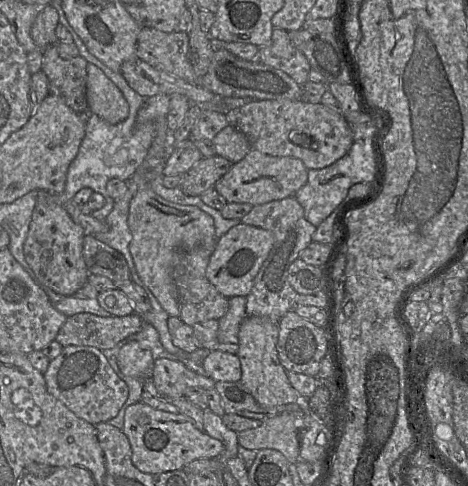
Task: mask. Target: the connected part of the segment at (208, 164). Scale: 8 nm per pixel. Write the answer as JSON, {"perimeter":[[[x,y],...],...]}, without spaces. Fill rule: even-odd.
{"perimeter":[[[217,155],[202,158],[184,175],[181,190],[187,196],[201,196],[207,190],[214,189],[216,183],[232,166],[232,162]]]}

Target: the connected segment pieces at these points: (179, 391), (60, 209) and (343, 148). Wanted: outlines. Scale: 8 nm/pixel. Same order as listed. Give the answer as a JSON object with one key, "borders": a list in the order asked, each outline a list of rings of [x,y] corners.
{"borders":[[[[168,358],[154,360],[151,380],[162,396],[179,398],[191,387],[204,390],[215,388],[215,381],[188,369],[182,361]]],[[[39,192],[24,243],[24,256],[39,285],[45,285],[61,295],[72,295],[81,289],[89,278],[83,258],[83,242],[86,233],[73,221],[69,208],[56,203],[57,195],[51,192]]],[[[256,100],[226,113],[229,125],[241,131],[252,149],[274,157],[300,159],[308,170],[323,169],[351,148],[354,140],[339,107],[305,100]]]]}

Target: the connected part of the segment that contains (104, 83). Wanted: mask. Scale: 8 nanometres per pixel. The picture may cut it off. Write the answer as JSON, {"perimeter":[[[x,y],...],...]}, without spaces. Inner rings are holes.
{"perimeter":[[[92,63],[87,67],[86,96],[90,114],[109,124],[121,123],[129,115],[129,104],[123,93]]]}

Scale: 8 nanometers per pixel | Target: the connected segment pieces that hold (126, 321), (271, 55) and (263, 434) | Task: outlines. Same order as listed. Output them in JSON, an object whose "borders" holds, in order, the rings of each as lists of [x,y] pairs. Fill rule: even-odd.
{"borders":[[[[86,312],[77,313],[67,317],[55,340],[63,347],[92,346],[102,351],[138,333],[143,321],[142,316],[135,312],[125,316],[105,317]]],[[[273,28],[270,46],[259,47],[259,60],[265,65],[282,70],[297,84],[309,80],[311,66],[306,56],[291,42],[289,31]]],[[[281,413],[262,420],[259,427],[238,433],[238,443],[249,450],[276,449],[289,463],[299,460],[301,416]]]]}

